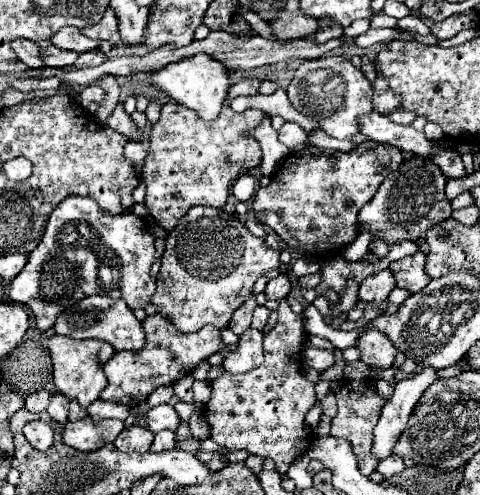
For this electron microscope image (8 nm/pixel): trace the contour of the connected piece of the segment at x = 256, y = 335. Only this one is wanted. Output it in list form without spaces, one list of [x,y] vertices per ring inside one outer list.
[[[248,328],[238,342],[238,350],[224,358],[224,370],[230,374],[242,374],[262,364],[262,332]]]

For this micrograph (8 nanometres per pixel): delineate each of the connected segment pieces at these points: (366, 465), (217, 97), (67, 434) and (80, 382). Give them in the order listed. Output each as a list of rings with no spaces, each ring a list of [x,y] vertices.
[[[344,380],[342,382],[342,388],[336,392],[336,400],[338,400],[338,414],[332,420],[330,434],[338,436],[338,438],[346,438],[346,440],[352,442],[352,450],[358,458],[360,472],[364,476],[370,476],[376,470],[376,464],[378,464],[378,460],[370,452],[370,448],[372,448],[372,430],[378,422],[380,408],[384,406],[384,400],[366,382],[354,382],[354,380]]]
[[[194,54],[190,58],[172,62],[156,72],[150,72],[148,84],[164,92],[172,102],[196,110],[202,120],[216,120],[230,88],[228,72],[224,70],[224,64],[210,58],[208,54]]]
[[[88,418],[76,420],[76,422],[66,422],[64,432],[62,432],[62,442],[74,450],[82,452],[92,452],[98,450],[110,442],[116,440],[116,436],[124,430],[122,420],[100,420],[94,422]]]
[[[52,336],[48,348],[54,362],[54,386],[60,394],[70,400],[78,400],[82,408],[88,408],[94,400],[100,398],[100,392],[106,388],[108,380],[102,366],[112,358],[114,348],[108,342],[100,340],[74,340],[68,336]]]

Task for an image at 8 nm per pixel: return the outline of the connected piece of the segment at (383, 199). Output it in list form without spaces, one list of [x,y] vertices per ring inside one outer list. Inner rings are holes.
[[[412,158],[400,164],[400,168],[380,184],[376,196],[362,208],[358,214],[358,232],[368,230],[372,238],[378,238],[390,246],[404,242],[404,240],[418,240],[426,234],[428,228],[432,228],[438,222],[444,222],[452,216],[450,200],[444,194],[446,176],[432,164],[432,160],[424,158]]]

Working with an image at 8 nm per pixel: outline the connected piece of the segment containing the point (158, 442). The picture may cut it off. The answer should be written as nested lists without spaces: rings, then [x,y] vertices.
[[[162,430],[156,434],[150,450],[152,452],[164,452],[164,450],[172,450],[176,446],[176,434],[172,434],[170,430]]]

